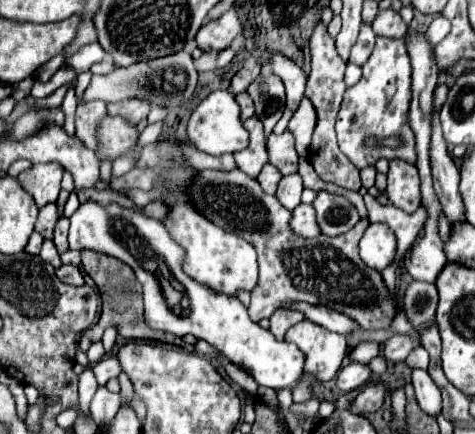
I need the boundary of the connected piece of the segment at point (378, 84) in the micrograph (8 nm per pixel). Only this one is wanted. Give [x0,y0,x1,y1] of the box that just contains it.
[337,38,415,168]

